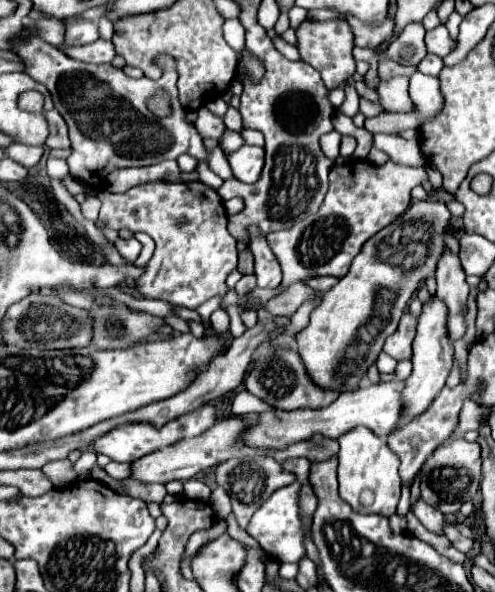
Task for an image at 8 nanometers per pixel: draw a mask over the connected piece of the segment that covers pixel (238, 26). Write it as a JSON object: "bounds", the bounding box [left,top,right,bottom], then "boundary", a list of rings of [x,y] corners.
{"bounds":[223,18,245,52],"boundary":[[[237,18],[227,20],[223,24],[223,34],[225,34],[225,40],[231,48],[235,48],[237,52],[243,52],[243,48],[245,48],[245,28]]]}

